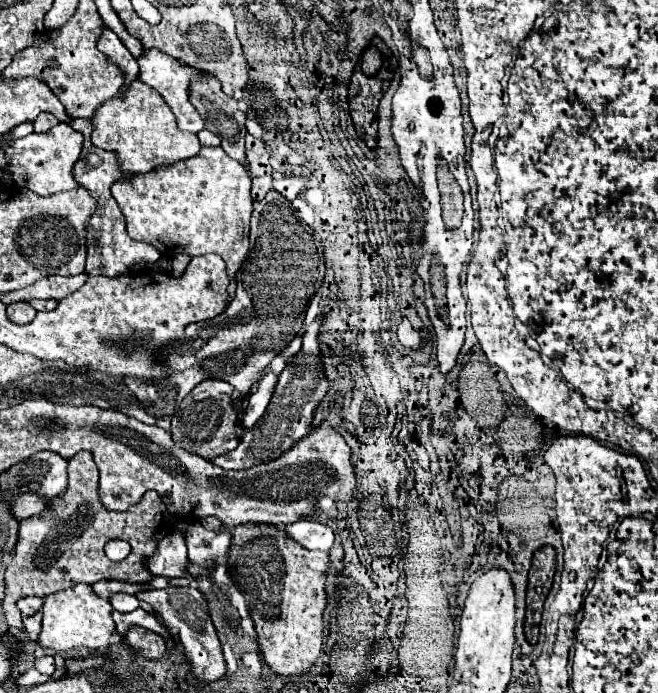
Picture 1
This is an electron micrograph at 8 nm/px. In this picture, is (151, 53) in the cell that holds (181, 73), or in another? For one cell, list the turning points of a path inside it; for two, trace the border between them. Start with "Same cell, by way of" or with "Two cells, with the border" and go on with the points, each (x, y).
Same cell, by way of (177, 77)

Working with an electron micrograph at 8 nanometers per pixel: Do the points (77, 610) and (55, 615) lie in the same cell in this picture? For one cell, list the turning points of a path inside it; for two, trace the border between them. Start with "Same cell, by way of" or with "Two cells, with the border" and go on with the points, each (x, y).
Same cell, by way of (66, 609)

